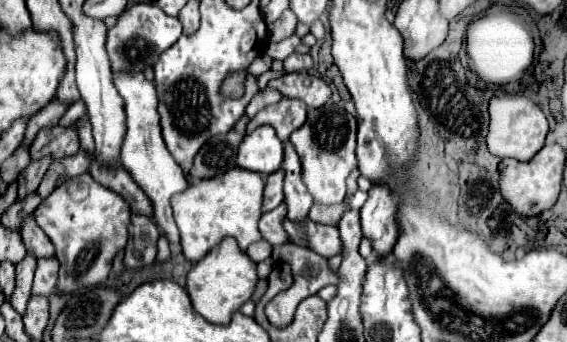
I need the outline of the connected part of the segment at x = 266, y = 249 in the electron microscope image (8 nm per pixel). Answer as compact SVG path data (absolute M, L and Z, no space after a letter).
M261 239L259 243L253 243L251 247L247 247L247 251L245 251L255 263L259 263L259 261L263 261L263 259L267 259L269 255L271 255L271 245L265 241L265 239Z

